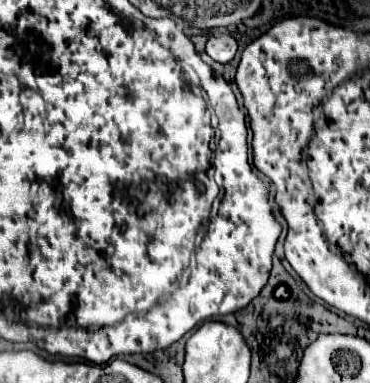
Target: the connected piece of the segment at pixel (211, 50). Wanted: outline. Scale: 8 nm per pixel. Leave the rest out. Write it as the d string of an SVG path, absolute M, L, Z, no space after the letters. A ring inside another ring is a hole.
M216 34L216 36L210 36L206 42L206 54L212 60L222 62L222 64L230 62L234 58L236 50L238 50L238 44L230 34Z

